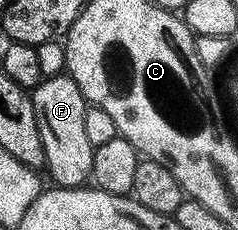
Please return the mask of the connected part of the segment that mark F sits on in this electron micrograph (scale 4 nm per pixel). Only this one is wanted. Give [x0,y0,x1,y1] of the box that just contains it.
[30,73,94,187]

